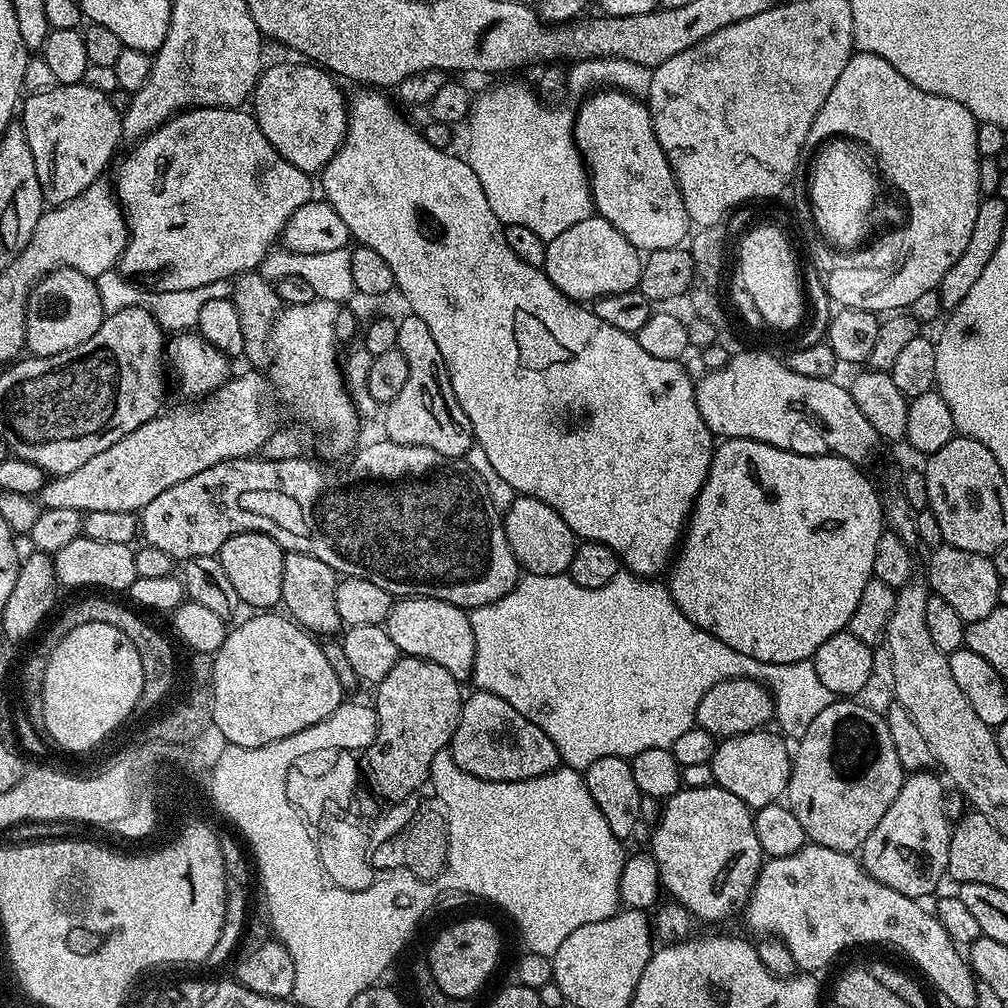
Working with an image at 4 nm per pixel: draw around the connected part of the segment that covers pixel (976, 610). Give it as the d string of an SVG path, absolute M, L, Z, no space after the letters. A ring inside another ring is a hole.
M946 543L931 549L929 556L932 556L928 560L928 576L926 575L929 589L935 595L946 598L946 602L950 602L954 610L958 610L965 622L986 618L990 610L997 608L1001 578L988 556L970 550L958 550L953 544Z

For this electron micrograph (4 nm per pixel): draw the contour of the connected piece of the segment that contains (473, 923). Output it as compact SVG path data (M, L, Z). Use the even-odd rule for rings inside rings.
M476 916L444 928L432 940L426 963L434 982L446 994L468 1000L487 982L500 960L500 932L488 920Z

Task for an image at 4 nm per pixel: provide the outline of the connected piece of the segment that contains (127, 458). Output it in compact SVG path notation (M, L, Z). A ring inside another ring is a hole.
M256 370L235 376L195 402L184 402L188 404L181 408L169 407L150 422L142 422L138 430L130 430L126 438L118 438L110 450L94 454L78 470L49 479L38 493L39 503L44 508L78 510L81 514L94 510L139 513L162 490L170 490L178 482L186 482L186 478L194 478L194 474L210 470L218 462L242 460L259 453L278 427L277 421L268 417L270 384Z

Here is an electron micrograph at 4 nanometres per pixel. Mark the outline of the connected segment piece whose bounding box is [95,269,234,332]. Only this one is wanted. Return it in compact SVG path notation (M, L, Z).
M117 269L95 277L99 297L102 298L105 313L117 312L126 308L142 307L160 324L166 332L187 331L193 327L198 313L206 302L216 298L229 299L233 294L234 282L228 279L218 279L217 282L207 283L206 286L194 287L193 290L172 290L154 292L150 288L144 289L141 285L130 281Z

